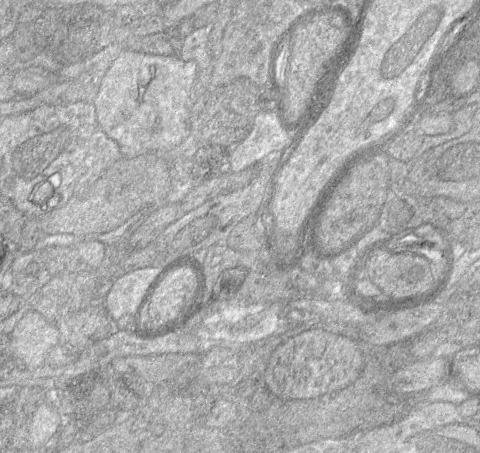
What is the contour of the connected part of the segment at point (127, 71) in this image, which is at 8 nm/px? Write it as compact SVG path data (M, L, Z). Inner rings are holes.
M123 49L104 75L93 102L101 129L119 145L122 157L167 153L188 137L191 89L197 76L195 61Z

